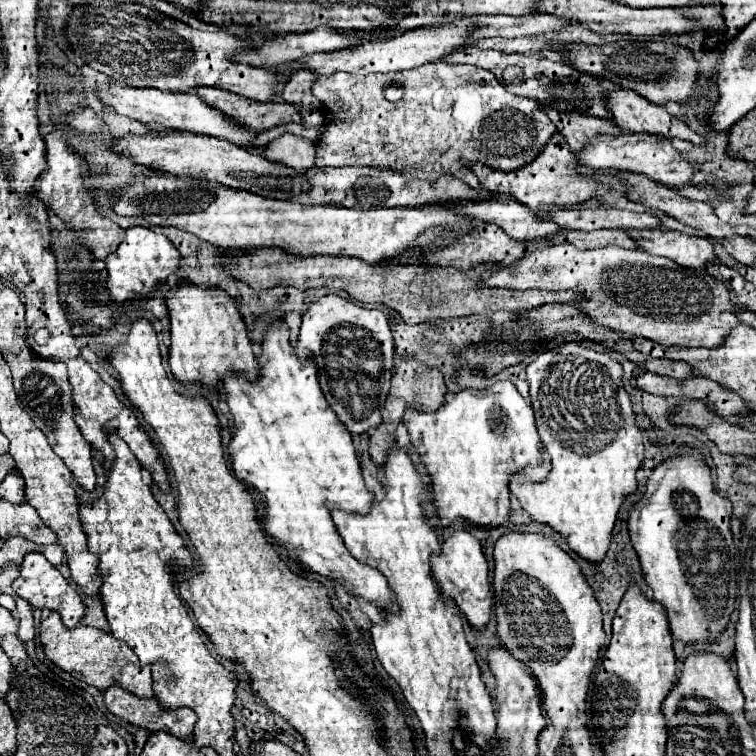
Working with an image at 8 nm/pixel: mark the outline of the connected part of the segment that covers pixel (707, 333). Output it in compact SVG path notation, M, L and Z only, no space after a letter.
M549 245L549 247L537 247L529 257L523 257L515 261L515 273L509 271L497 271L491 275L483 285L489 287L509 287L509 289L571 289L587 295L585 301L579 301L577 307L593 317L597 323L621 331L625 337L645 337L653 339L661 345L687 345L687 347L717 347L721 341L725 341L727 333L741 325L739 317L735 313L735 305L729 297L729 289L721 285L721 281L709 277L705 271L681 267L675 261L669 261L667 257L651 255L643 249L629 251L621 247L601 247L601 249L589 249L589 251L577 251L573 245Z

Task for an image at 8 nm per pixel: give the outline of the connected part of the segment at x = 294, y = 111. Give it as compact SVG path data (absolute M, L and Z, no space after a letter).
M203 87L197 89L197 95L211 107L217 107L219 111L241 121L245 127L257 133L277 125L301 121L299 109L285 101L259 103L259 101L249 101L245 97L237 97L233 93L225 93L223 89L203 89Z

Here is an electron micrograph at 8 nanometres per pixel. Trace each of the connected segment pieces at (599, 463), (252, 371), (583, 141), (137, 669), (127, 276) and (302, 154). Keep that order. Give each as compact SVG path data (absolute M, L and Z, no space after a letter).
M569 341L555 345L551 353L541 353L529 363L527 383L531 387L531 407L535 411L539 437L551 457L551 471L545 481L525 481L523 473L513 473L509 489L535 521L559 531L579 557L601 561L609 549L619 505L625 495L637 489L635 473L643 463L643 437L623 385L623 367L607 351L599 353L579 341Z
M175 285L165 297L171 321L169 365L173 375L187 383L205 383L217 389L219 381L229 371L255 377L259 367L247 337L247 329L235 301L221 289L201 289L201 285Z
M545 107L545 113L557 125L557 129L563 133L563 137L573 153L579 153L597 135L615 137L615 135L625 133L619 125L615 125L609 119L583 117L583 115L575 115L575 113L559 113L557 109L549 109L549 107Z
M51 611L49 617L41 623L41 643L45 647L45 655L49 661L53 661L57 667L61 667L71 675L79 673L79 677L87 685L105 691L107 687L119 683L123 689L129 689L129 693L137 697L145 697L145 699L153 697L153 689L151 689L153 681L151 681L149 667L143 667L139 663L131 647L127 647L123 641L111 637L101 629L87 627L87 625L77 625L75 629L67 629L59 613Z
M133 225L125 231L125 239L117 247L117 251L113 251L105 259L105 265L109 273L107 289L111 293L111 299L115 303L123 303L123 301L147 297L157 283L167 279L179 267L179 251L165 235L153 233L149 227Z
M285 133L285 135L281 135L279 139L275 139L267 145L263 149L263 155L269 161L289 165L297 171L305 171L305 169L311 169L315 165L313 163L315 143L311 143L307 139L301 139L301 137L295 137L291 133Z

